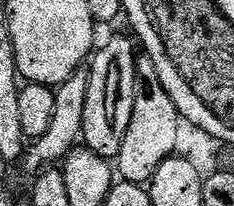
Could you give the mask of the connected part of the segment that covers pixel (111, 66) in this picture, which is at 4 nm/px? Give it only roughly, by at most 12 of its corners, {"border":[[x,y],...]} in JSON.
{"border":[[112,39],[91,60],[82,143],[119,156],[138,55]]}

